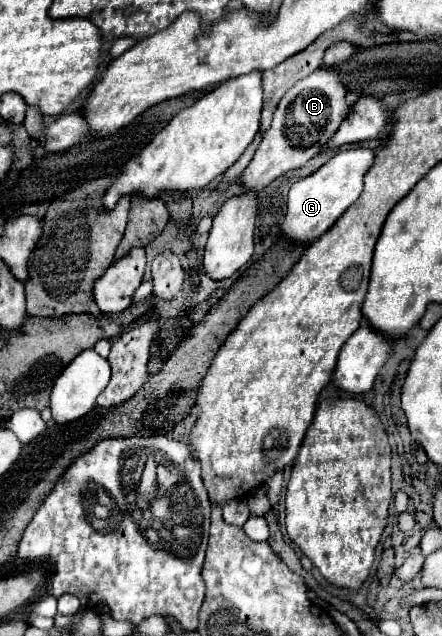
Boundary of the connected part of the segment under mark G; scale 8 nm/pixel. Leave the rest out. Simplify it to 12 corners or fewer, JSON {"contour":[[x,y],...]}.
{"contour":[[339,150],[289,190],[281,232],[313,242],[359,198],[375,152]]}

